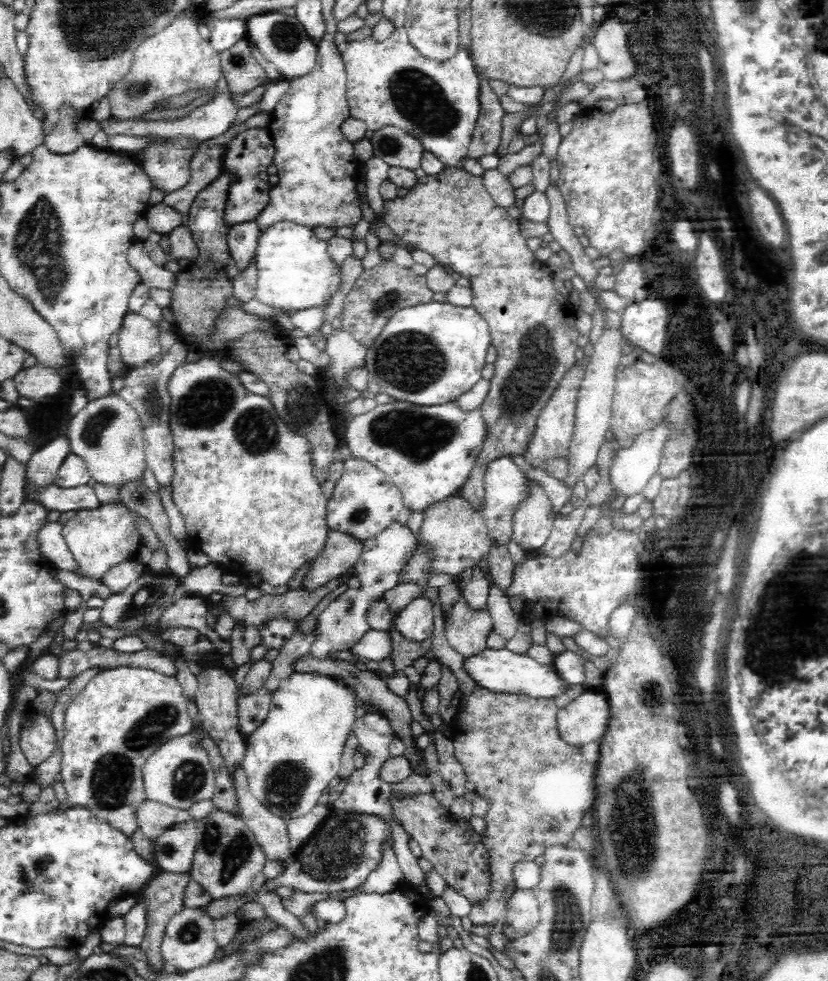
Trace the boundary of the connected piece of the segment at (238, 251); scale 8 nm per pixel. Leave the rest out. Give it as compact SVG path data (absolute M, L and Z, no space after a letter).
M255 221L229 225L227 245L231 258L238 265L239 273L251 266L259 236L259 225Z

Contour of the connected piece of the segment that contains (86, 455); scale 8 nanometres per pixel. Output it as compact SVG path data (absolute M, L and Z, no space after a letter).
M116 392L89 402L78 412L68 426L67 439L71 452L86 463L88 472L96 482L106 486L140 486L146 464L144 437L136 410L124 402Z

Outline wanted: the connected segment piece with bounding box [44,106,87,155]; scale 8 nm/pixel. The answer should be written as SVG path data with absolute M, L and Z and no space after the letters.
M62 106L56 126L50 134L45 136L44 145L53 154L72 154L78 148L87 145L84 138L78 133L80 118L73 114L74 111Z

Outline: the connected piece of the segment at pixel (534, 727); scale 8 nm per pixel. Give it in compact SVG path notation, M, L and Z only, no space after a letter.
M477 686L477 688L465 697L465 702L459 710L459 716L455 722L448 726L449 738L453 742L453 751L455 757L460 762L466 774L466 780L472 781L475 784L475 793L488 800L488 812L484 814L486 822L486 832L481 835L483 845L486 847L489 856L489 892L481 901L474 901L469 912L469 918L474 926L480 924L493 924L493 931L488 936L488 941L494 950L499 950L504 954L508 954L508 947L512 946L513 940L504 933L504 926L506 926L507 904L511 896L514 895L517 888L515 887L514 866L520 862L532 862L536 856L542 856L548 847L556 845L567 845L573 839L574 831L580 827L580 820L582 816L592 808L594 804L594 790L596 788L594 778L594 766L590 766L584 758L580 748L574 748L574 745L564 742L559 737L559 729L557 728L557 712L558 706L552 699L532 699L526 695L516 695L507 693L494 693L488 691L486 688Z

